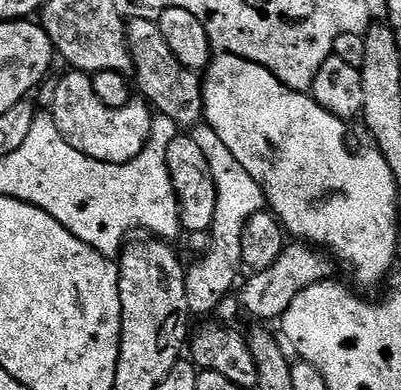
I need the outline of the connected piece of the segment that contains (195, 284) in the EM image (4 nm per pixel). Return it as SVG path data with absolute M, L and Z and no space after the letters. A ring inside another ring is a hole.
M198 127L193 130L192 136L200 147L204 159L208 159L208 171L212 171L212 179L216 183L216 215L212 219L212 227L208 234L210 246L206 254L186 270L186 298L188 311L191 315L197 313L211 313L217 310L218 304L231 296L234 280L238 277L238 269L242 264L242 235L248 219L252 215L263 212L267 208L266 197L262 189L250 175L236 163L236 159L220 143L220 139L209 127Z

